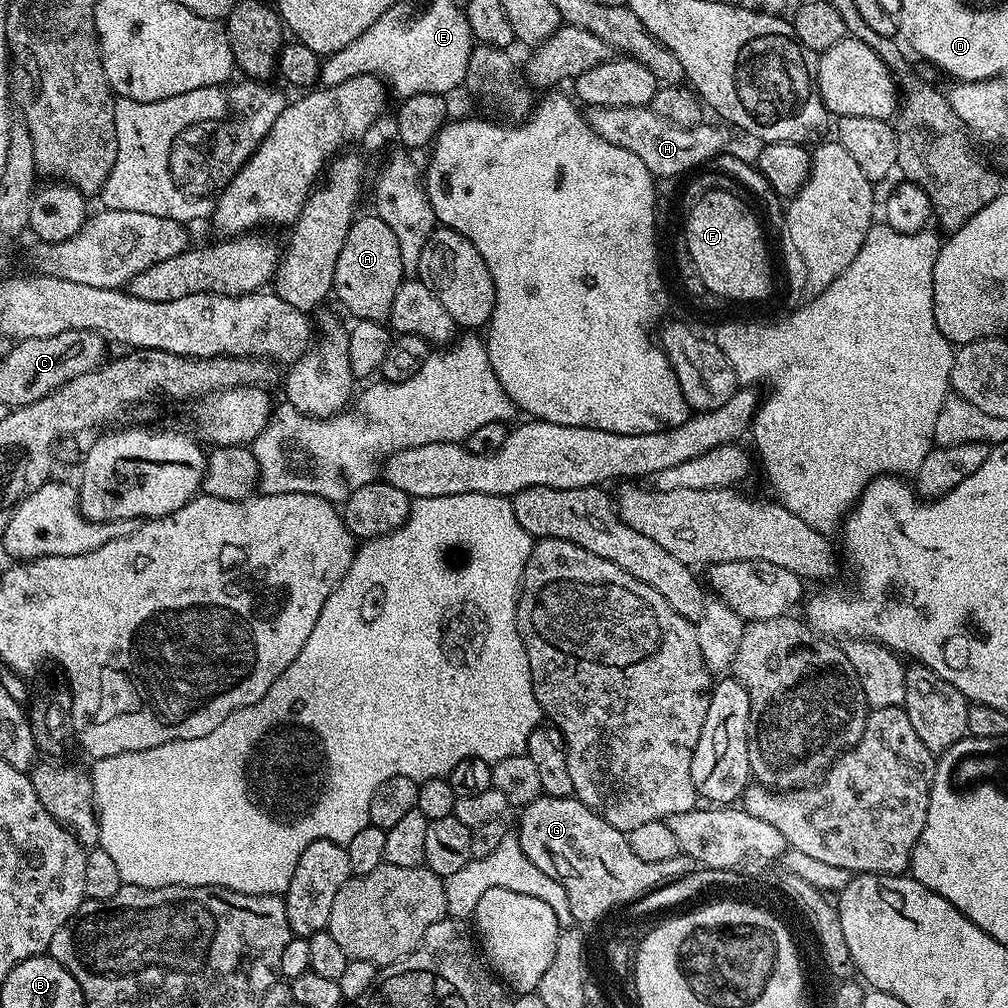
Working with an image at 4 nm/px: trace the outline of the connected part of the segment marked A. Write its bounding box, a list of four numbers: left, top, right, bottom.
[334,215,405,322]

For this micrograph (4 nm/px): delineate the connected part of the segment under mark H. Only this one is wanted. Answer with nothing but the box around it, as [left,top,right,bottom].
[583,106,729,178]

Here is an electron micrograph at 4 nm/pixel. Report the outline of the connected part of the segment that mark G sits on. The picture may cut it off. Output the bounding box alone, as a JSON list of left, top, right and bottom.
[514,795,694,924]

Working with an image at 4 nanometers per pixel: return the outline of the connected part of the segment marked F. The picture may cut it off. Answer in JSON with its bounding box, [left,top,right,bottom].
[682,192,772,300]

